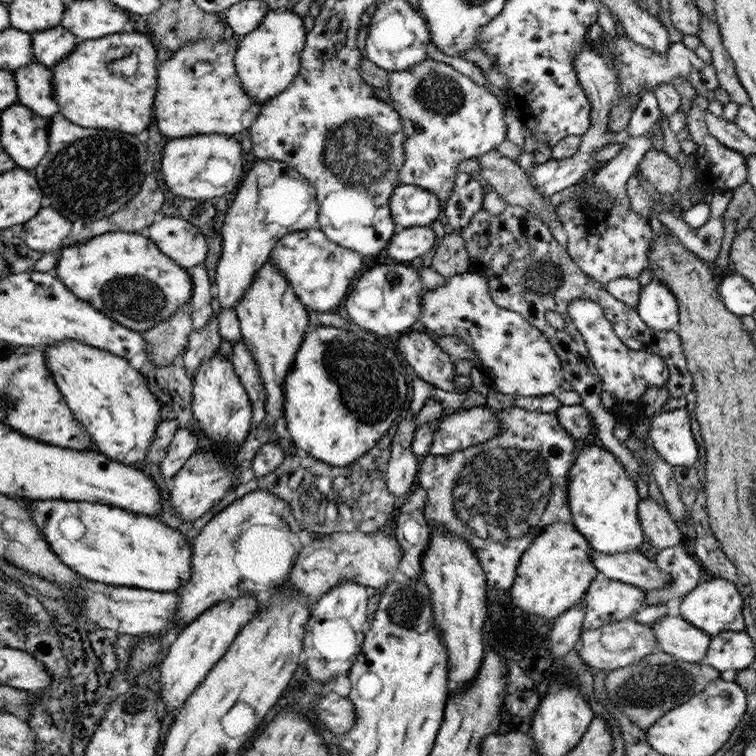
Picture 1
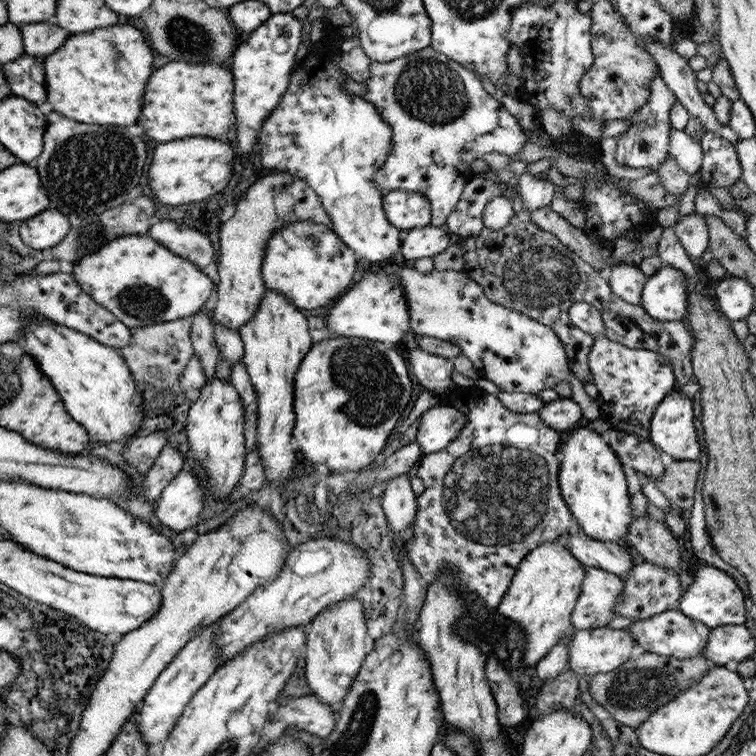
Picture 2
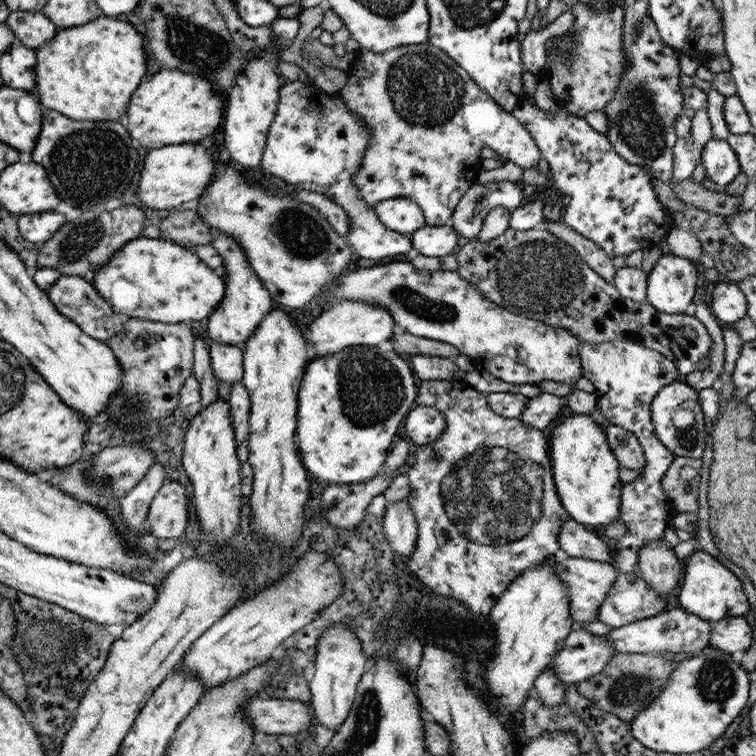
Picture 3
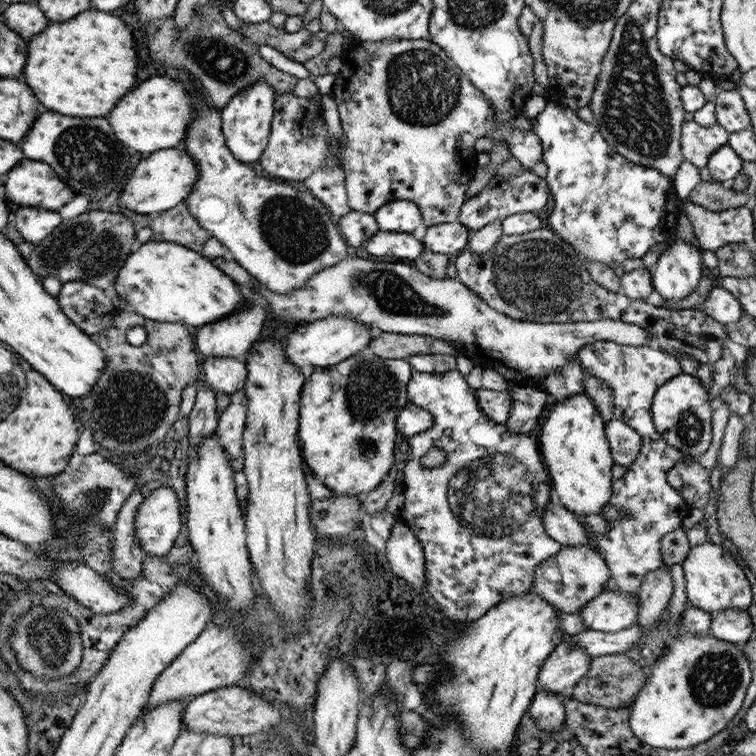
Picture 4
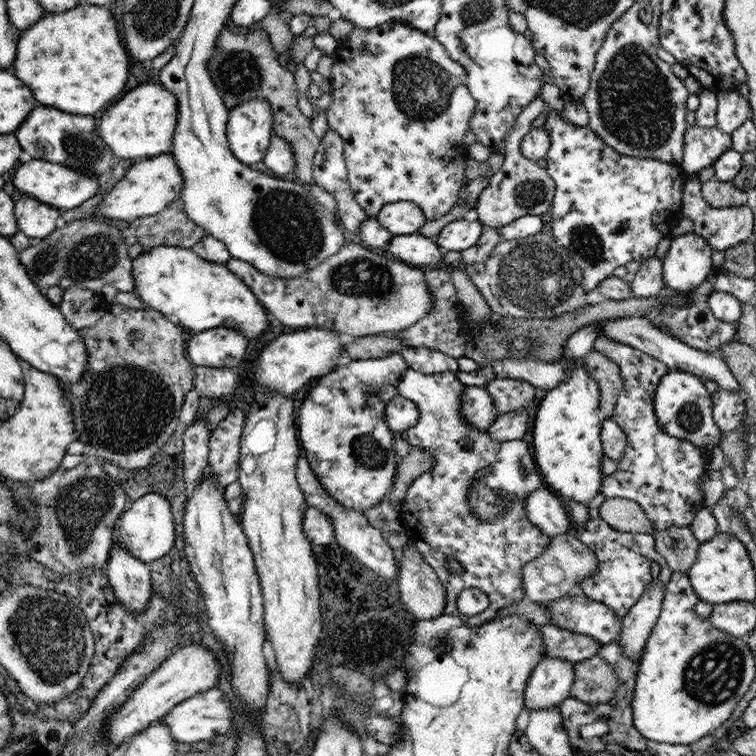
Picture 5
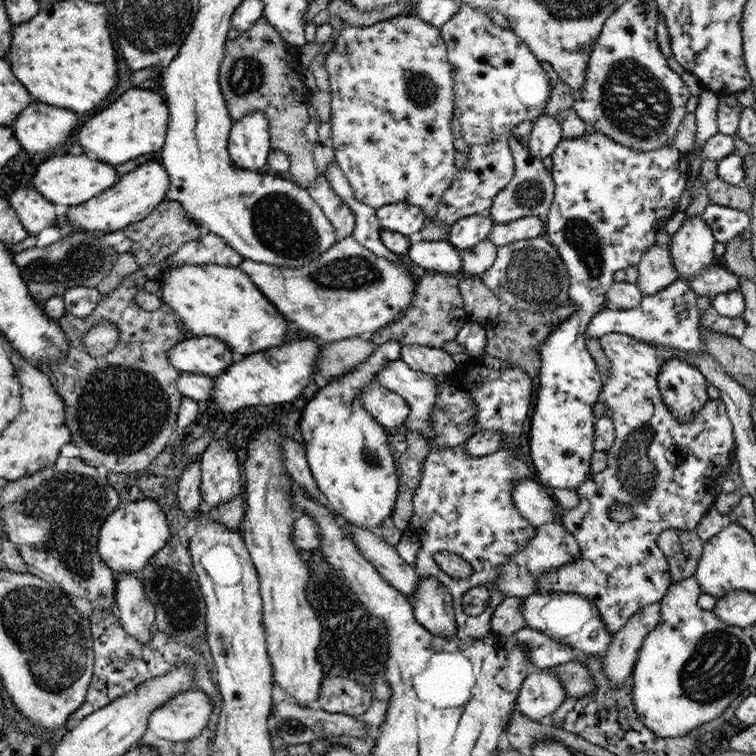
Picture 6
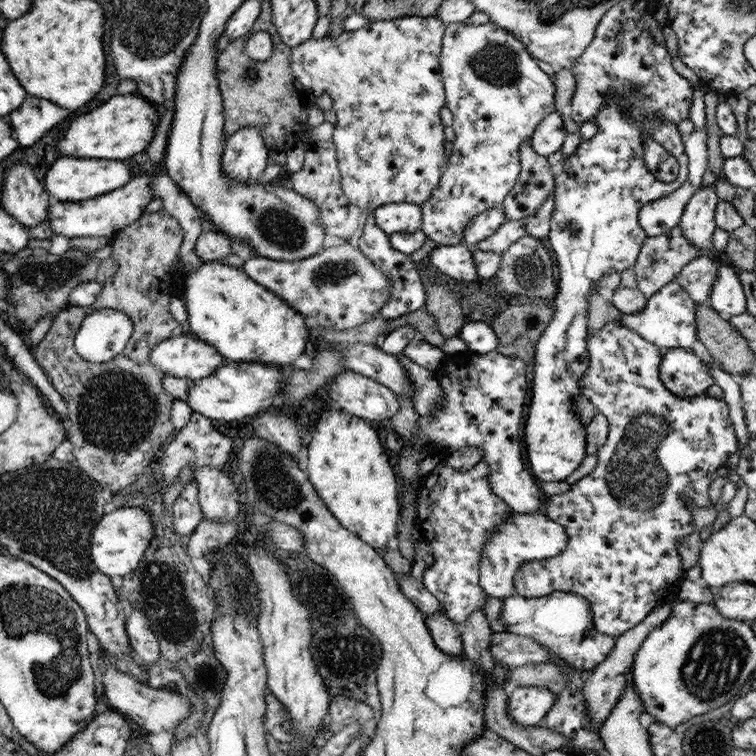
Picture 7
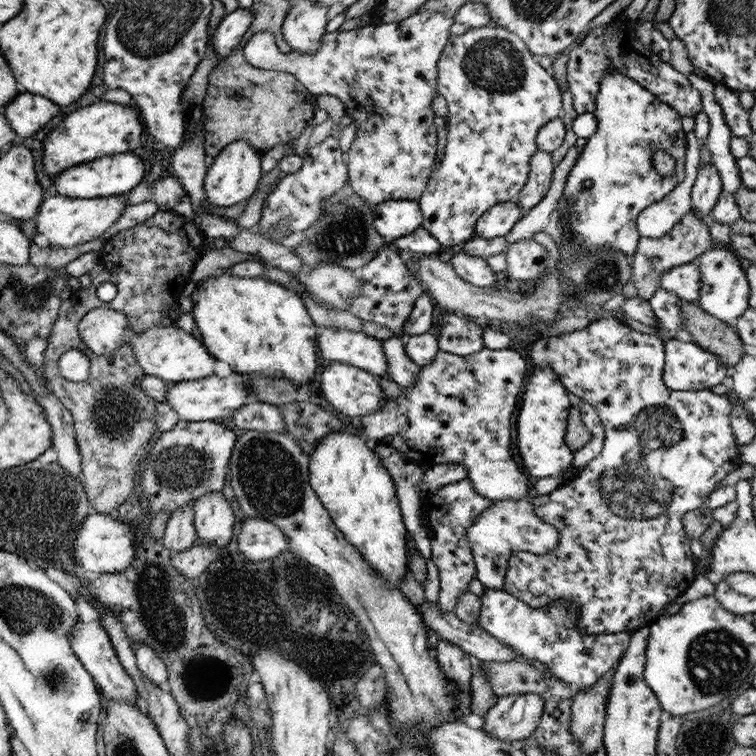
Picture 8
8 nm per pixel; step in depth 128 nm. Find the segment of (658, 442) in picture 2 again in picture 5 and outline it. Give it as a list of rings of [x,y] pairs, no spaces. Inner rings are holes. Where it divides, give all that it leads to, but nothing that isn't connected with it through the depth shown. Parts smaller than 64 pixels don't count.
[[[669,371],[656,387],[653,404],[660,429],[668,435],[708,449],[720,445],[721,432],[714,422],[711,394],[698,376],[690,372]]]

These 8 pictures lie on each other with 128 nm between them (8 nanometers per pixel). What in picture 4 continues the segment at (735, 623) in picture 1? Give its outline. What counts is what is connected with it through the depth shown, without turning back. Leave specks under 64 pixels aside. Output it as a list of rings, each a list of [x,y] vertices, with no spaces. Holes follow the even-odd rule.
[[[712,541],[691,547],[682,566],[686,579],[686,595],[692,607],[715,615],[726,608],[746,610],[751,606],[753,594],[744,572],[745,567],[729,547]]]

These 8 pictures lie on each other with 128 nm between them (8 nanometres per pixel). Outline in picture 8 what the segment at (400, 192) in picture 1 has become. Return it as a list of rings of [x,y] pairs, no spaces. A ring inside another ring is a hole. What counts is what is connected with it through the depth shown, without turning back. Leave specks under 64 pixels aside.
[[[391,200],[374,206],[374,228],[387,240],[412,234],[422,224],[417,201]]]

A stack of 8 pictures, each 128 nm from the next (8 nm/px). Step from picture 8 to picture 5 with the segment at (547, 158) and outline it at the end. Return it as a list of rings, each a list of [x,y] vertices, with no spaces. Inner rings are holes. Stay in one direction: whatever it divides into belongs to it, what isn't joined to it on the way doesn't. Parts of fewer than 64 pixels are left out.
[[[542,97],[536,98],[522,110],[515,120],[510,135],[506,139],[506,152],[503,154],[505,157],[502,167],[492,175],[488,186],[484,188],[484,192],[481,192],[480,198],[478,198],[476,206],[474,206],[478,213],[478,221],[486,228],[499,229],[501,226],[510,224],[516,218],[528,215],[540,216],[551,209],[555,195],[553,178],[545,168],[538,166],[536,161],[524,157],[522,151],[520,151],[522,138],[528,134],[528,131],[533,130],[532,123],[534,119],[538,118],[538,115],[542,114],[546,108],[547,104]]]

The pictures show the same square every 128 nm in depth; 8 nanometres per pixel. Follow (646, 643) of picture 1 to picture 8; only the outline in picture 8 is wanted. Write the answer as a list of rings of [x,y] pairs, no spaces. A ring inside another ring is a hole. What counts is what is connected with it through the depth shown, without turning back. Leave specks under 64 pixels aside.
[[[509,694],[501,696],[484,715],[482,732],[498,740],[525,740],[533,736],[544,712],[544,698],[540,694]]]

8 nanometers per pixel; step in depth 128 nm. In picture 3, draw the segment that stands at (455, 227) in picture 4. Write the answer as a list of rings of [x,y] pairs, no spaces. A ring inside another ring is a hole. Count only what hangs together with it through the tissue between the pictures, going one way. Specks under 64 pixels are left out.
[[[452,224],[444,226],[428,226],[416,229],[410,234],[413,254],[431,257],[448,256],[458,246],[458,231]]]

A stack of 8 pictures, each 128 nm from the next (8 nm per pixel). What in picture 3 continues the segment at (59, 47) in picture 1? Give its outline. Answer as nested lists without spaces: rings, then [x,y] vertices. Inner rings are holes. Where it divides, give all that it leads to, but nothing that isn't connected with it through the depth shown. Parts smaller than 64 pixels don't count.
[[[14,11],[6,24],[15,33],[18,43],[37,49],[56,38],[58,28],[42,11]]]

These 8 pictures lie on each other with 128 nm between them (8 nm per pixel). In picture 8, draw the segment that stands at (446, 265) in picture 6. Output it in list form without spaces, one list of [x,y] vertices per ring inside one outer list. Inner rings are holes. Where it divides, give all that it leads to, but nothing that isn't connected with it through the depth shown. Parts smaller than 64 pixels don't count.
[[[457,252],[450,260],[450,265],[456,269],[460,278],[480,288],[496,289],[496,273],[486,263],[485,257],[468,256],[464,252]]]

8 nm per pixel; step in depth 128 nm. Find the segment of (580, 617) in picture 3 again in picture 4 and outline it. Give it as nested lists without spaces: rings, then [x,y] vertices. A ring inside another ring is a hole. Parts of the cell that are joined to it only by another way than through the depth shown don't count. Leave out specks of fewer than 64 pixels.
[[[561,545],[559,551],[551,558],[536,565],[532,588],[542,600],[552,604],[558,611],[578,614],[579,611],[598,596],[608,582],[610,570],[605,560],[590,545]]]

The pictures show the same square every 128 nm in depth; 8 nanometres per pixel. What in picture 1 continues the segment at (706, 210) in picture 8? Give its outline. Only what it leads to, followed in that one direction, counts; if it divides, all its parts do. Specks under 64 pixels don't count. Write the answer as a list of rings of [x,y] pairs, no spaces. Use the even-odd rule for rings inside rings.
[[[652,279],[642,287],[636,311],[648,327],[657,331],[674,331],[679,327],[676,296],[663,280]]]

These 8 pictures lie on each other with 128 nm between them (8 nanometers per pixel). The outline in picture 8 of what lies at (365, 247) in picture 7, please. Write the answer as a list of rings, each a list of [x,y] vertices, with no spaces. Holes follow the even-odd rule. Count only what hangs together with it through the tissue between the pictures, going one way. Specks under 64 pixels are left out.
[[[390,243],[384,244],[370,262],[364,264],[360,270],[354,270],[354,276],[361,281],[362,289],[360,295],[350,301],[350,313],[365,322],[374,322],[378,326],[389,328],[394,333],[393,337],[403,338],[405,325],[416,299],[426,292],[426,287],[408,270],[398,249]]]

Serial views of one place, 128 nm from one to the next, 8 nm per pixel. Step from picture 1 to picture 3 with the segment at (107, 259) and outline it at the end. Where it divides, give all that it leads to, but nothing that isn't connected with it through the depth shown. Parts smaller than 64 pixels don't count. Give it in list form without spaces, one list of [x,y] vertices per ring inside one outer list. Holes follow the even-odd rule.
[[[144,236],[124,244],[103,268],[96,270],[95,278],[91,282],[100,296],[104,297],[123,318],[134,317],[164,324],[176,324],[188,322],[188,320],[198,324],[202,320],[206,321],[219,307],[226,292],[224,278],[218,276],[213,268],[202,262],[194,251],[164,238],[155,239]]]

